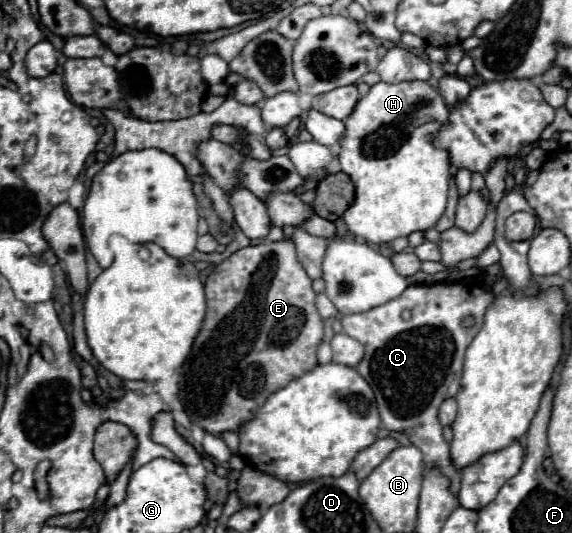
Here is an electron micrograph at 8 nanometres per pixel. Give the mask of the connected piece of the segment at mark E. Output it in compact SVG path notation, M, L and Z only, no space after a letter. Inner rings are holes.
M291 240L263 242L247 246L225 258L205 280L207 316L193 350L183 364L185 412L191 422L205 432L221 436L223 432L237 432L245 422L253 420L269 394L287 386L293 378L317 366L317 346L323 340L323 318L315 306L315 292L311 278L297 262L295 244Z

